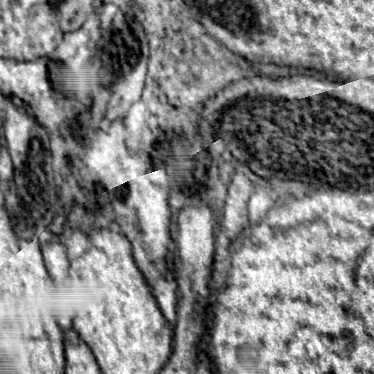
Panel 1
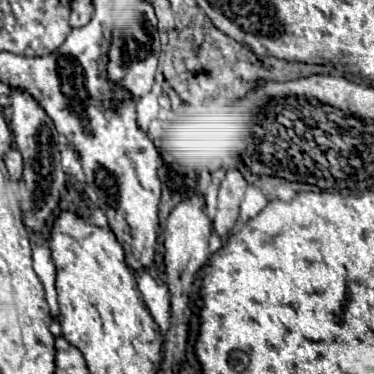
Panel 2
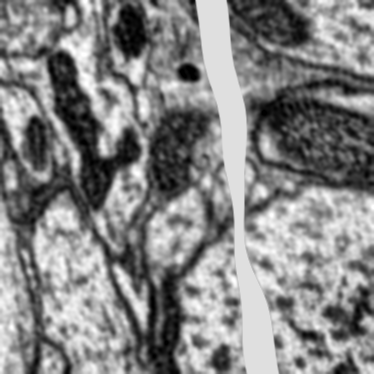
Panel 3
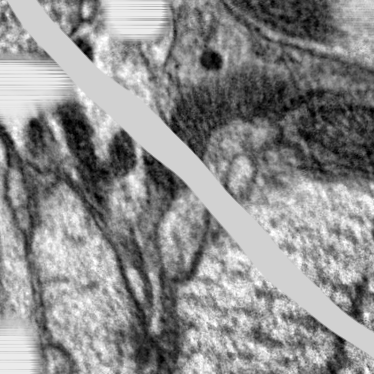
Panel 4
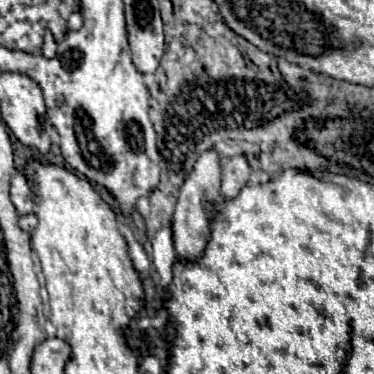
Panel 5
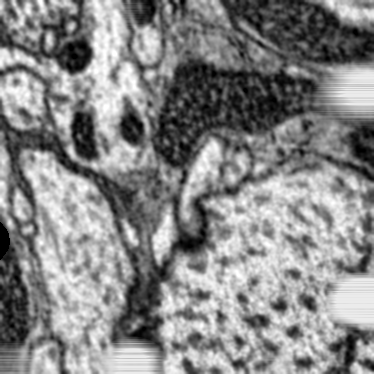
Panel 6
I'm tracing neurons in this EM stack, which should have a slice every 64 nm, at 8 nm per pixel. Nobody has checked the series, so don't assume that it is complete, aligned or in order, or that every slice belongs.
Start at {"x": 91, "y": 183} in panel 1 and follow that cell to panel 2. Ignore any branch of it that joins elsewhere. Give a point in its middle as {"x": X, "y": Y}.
{"x": 120, "y": 163}

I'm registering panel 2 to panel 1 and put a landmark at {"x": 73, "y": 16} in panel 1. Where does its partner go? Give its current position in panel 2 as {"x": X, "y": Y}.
{"x": 82, "y": 11}

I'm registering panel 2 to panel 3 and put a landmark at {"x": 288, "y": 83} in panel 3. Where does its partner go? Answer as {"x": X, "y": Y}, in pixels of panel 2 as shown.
{"x": 281, "y": 84}

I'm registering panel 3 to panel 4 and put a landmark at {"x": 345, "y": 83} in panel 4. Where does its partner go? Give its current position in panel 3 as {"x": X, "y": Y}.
{"x": 336, "y": 94}

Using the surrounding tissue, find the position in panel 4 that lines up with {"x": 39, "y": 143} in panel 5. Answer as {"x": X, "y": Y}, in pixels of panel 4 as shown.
{"x": 34, "y": 148}

